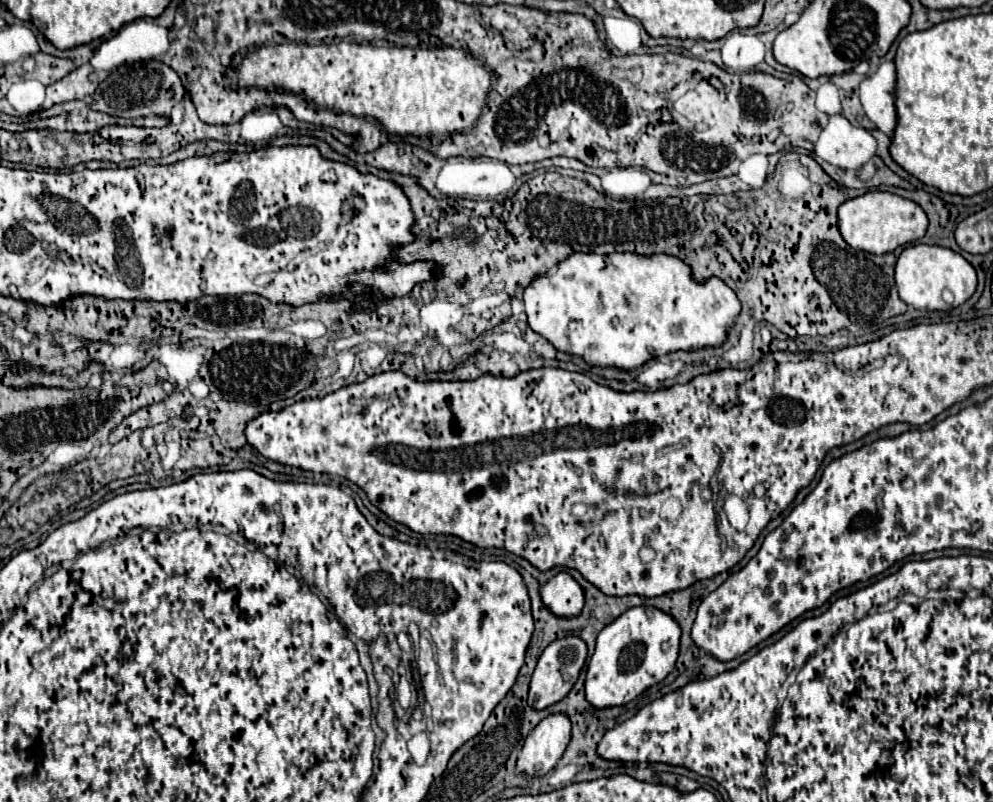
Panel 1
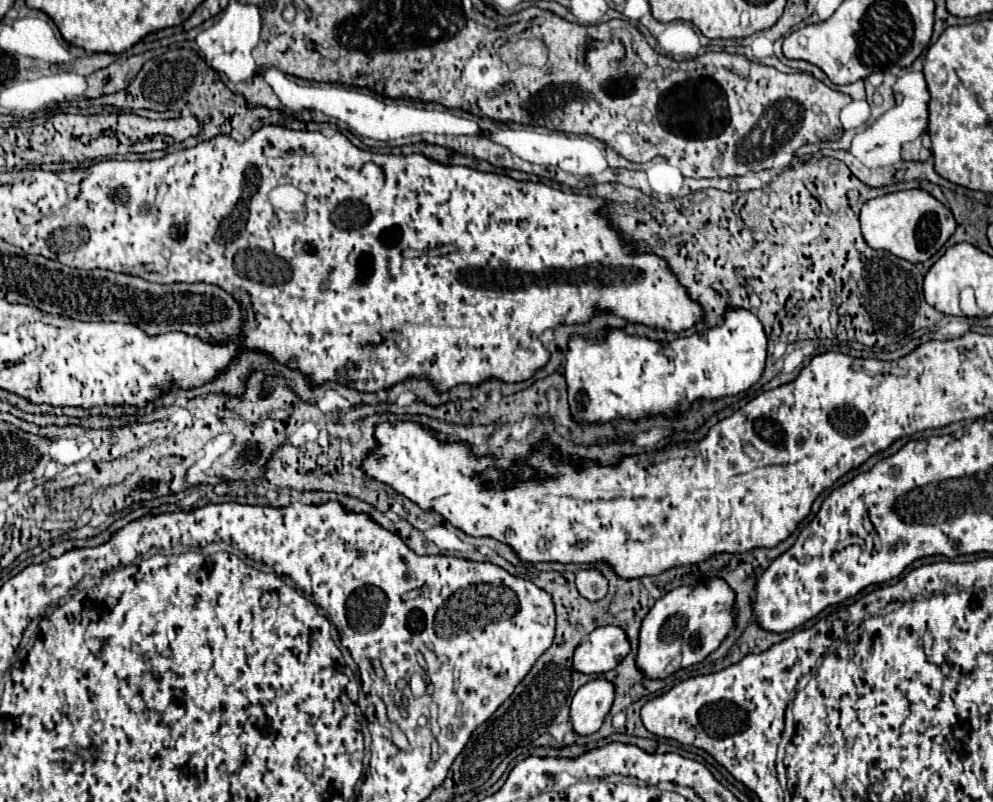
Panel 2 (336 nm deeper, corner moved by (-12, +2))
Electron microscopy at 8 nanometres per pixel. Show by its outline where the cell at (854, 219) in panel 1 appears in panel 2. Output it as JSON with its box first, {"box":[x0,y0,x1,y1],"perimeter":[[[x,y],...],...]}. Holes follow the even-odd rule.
{"box":[861,189,955,263],"perimeter":[[[911,189],[869,199],[861,209],[861,231],[869,247],[885,249],[911,263],[923,263],[953,235],[955,219],[953,213],[927,191]]]}

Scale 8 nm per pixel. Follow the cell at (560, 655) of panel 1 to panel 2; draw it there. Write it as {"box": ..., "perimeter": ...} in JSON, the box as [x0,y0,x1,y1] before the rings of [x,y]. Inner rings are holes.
{"box":[573,625,631,675],"perimeter":[[[607,625],[593,629],[573,653],[573,669],[585,675],[611,671],[631,651],[625,633]]]}

